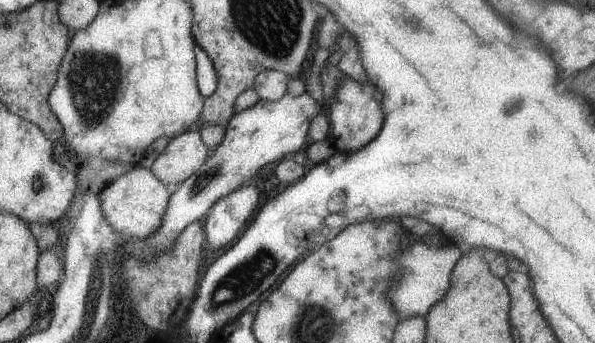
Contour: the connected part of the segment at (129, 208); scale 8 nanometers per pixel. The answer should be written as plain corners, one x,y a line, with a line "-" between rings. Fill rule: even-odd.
139,163
132,167
121,168
116,177
102,180
99,201
106,222
121,240
141,241
157,231
170,195
171,188
163,185
150,172
149,167
142,167

